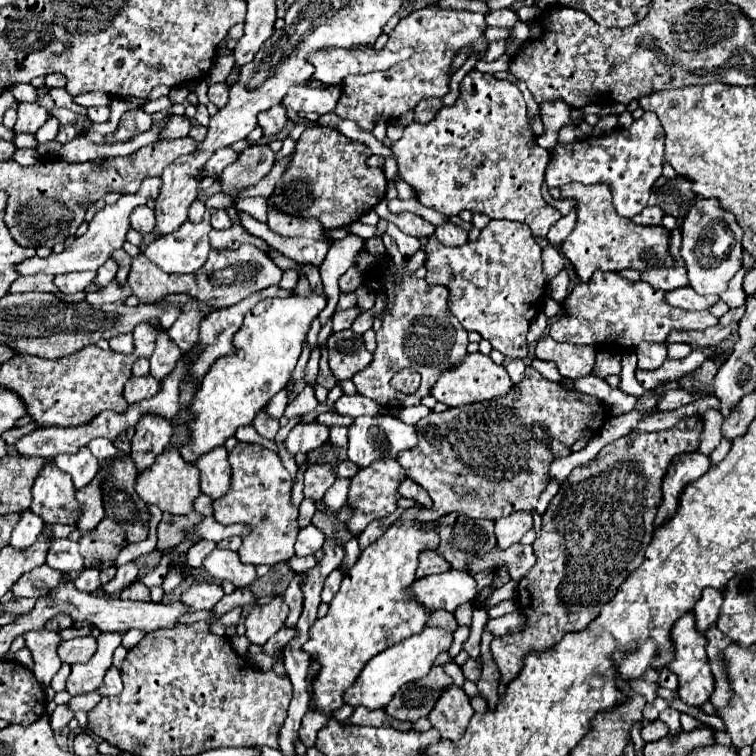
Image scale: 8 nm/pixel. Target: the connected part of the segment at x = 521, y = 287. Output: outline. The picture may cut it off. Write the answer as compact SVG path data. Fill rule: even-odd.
M493 219L479 233L477 241L467 241L459 247L443 247L435 237L429 237L425 251L425 279L449 289L449 309L463 327L467 331L477 331L505 357L527 359L527 329L543 311L543 301L547 297L541 247L533 239L529 227L517 221Z

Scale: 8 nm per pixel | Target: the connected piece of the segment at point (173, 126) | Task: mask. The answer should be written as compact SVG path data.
M177 115L161 129L159 139L179 139L189 135L189 129L191 129L191 121L185 115Z

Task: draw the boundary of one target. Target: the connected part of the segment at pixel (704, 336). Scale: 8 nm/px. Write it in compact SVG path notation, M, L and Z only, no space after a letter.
M731 323L727 327L715 325L705 331L671 331L665 343L689 343L697 347L715 347L735 331L737 331L737 323Z

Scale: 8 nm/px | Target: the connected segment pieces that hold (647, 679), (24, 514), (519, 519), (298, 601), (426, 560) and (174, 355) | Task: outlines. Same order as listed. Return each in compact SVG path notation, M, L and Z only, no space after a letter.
M649 669L649 671L645 671L645 675L641 675L639 679L633 679L631 681L631 687L633 687L633 691L635 693L639 693L639 695L643 695L647 701L653 701L655 697L657 697L657 671L653 671L653 669Z
M31 509L21 511L21 519L17 521L17 527L13 527L13 535L11 535L11 543L17 549L25 549L29 547L37 535L43 531L43 519L39 519L37 515L33 515Z
M529 513L509 515L505 519L497 519L495 535L497 535L497 549L507 549L517 543L529 529L533 527L533 517Z
M295 577L291 581L291 585L285 589L283 599L285 599L285 603L291 609L289 611L289 617L285 621L285 627L295 627L297 625L297 619L301 615L301 609L303 609L303 593L301 593L301 587L299 587L299 577Z
M425 551L425 553L421 553L421 559L419 559L417 579L423 579L433 573L445 573L449 569L451 569L449 563L437 551Z
M159 331L155 339L155 351L151 355L151 375L155 379L165 379L181 359L181 349L169 339L167 331Z

